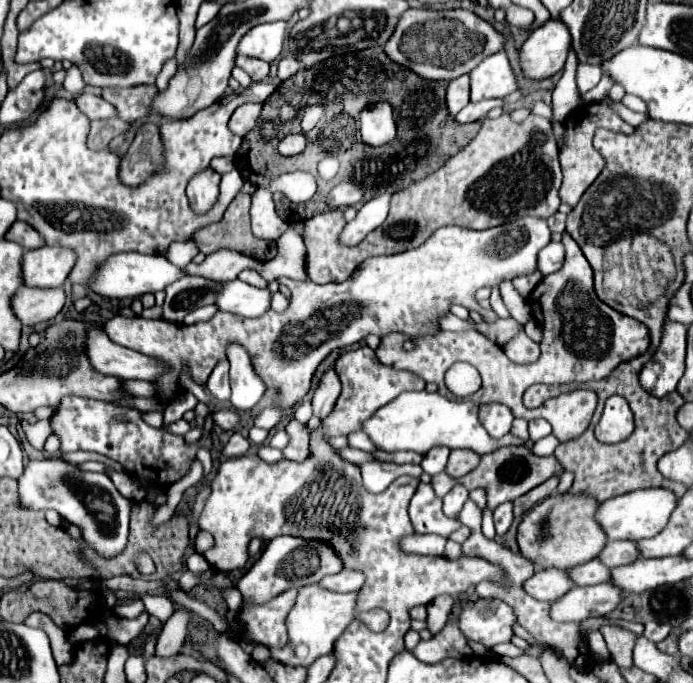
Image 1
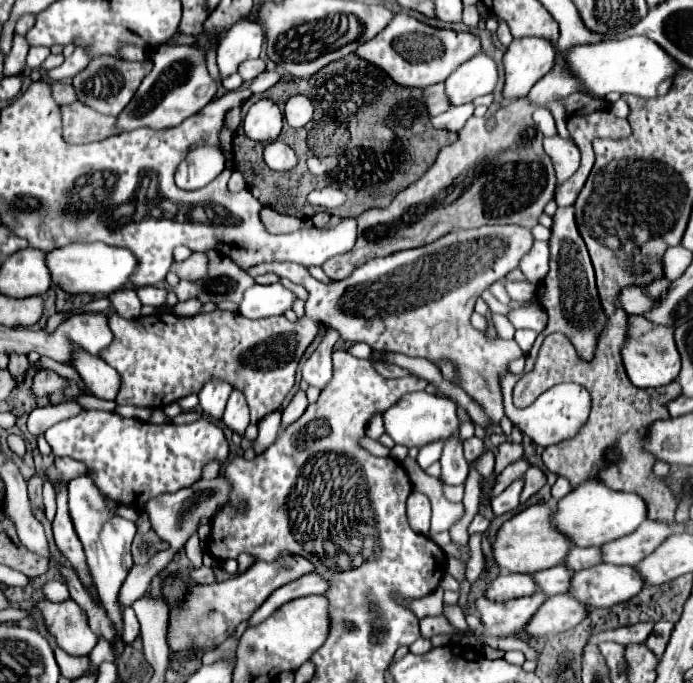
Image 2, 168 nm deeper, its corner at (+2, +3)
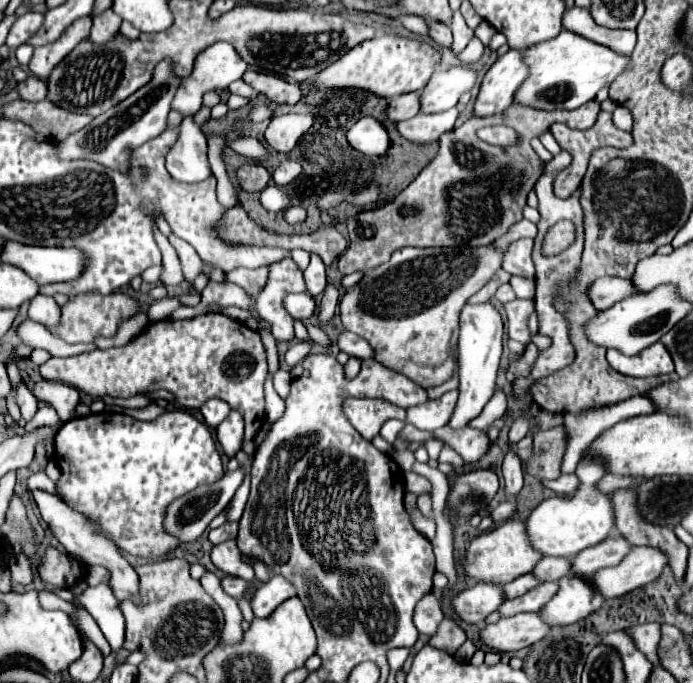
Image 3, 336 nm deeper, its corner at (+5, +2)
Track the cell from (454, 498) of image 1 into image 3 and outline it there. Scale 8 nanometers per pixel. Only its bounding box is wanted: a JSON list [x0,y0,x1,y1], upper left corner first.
[448,303,502,429]

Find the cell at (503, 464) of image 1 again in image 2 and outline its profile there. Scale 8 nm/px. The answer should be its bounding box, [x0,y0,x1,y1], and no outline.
[493,460,529,496]

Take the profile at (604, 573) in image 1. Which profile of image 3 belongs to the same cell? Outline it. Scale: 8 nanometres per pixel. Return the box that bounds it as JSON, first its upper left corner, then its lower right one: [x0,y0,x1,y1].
[504,573,540,599]

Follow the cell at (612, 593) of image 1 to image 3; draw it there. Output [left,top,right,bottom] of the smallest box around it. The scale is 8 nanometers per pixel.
[482,613,550,653]

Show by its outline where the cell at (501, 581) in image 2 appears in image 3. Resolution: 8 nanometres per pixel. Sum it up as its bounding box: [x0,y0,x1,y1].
[452,581,506,625]

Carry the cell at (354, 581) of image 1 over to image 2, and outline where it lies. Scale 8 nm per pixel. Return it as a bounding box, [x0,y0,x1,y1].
[249,572,327,624]

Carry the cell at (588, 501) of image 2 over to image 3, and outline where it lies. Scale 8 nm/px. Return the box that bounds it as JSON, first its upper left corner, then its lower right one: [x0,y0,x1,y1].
[526,455,616,557]

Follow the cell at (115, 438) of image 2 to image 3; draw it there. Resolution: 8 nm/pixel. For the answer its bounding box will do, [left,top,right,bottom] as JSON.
[54,409,224,559]

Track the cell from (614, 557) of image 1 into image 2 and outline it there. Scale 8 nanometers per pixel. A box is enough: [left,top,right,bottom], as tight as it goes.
[563,546,601,572]

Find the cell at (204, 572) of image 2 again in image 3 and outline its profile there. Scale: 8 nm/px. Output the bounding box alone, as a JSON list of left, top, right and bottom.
[220,575,250,599]

